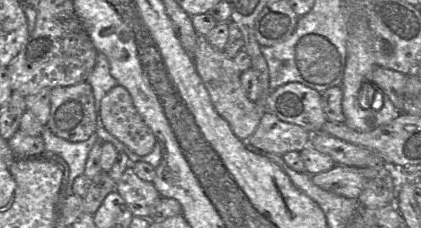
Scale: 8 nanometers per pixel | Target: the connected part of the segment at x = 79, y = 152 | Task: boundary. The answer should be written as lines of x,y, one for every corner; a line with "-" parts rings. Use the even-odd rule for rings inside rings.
47,127
43,128
40,135
44,139
45,152
62,157
68,164
67,195
69,196
72,194
71,188
74,180
84,173
89,152
100,139
98,135
94,133
86,141
69,142
54,135

